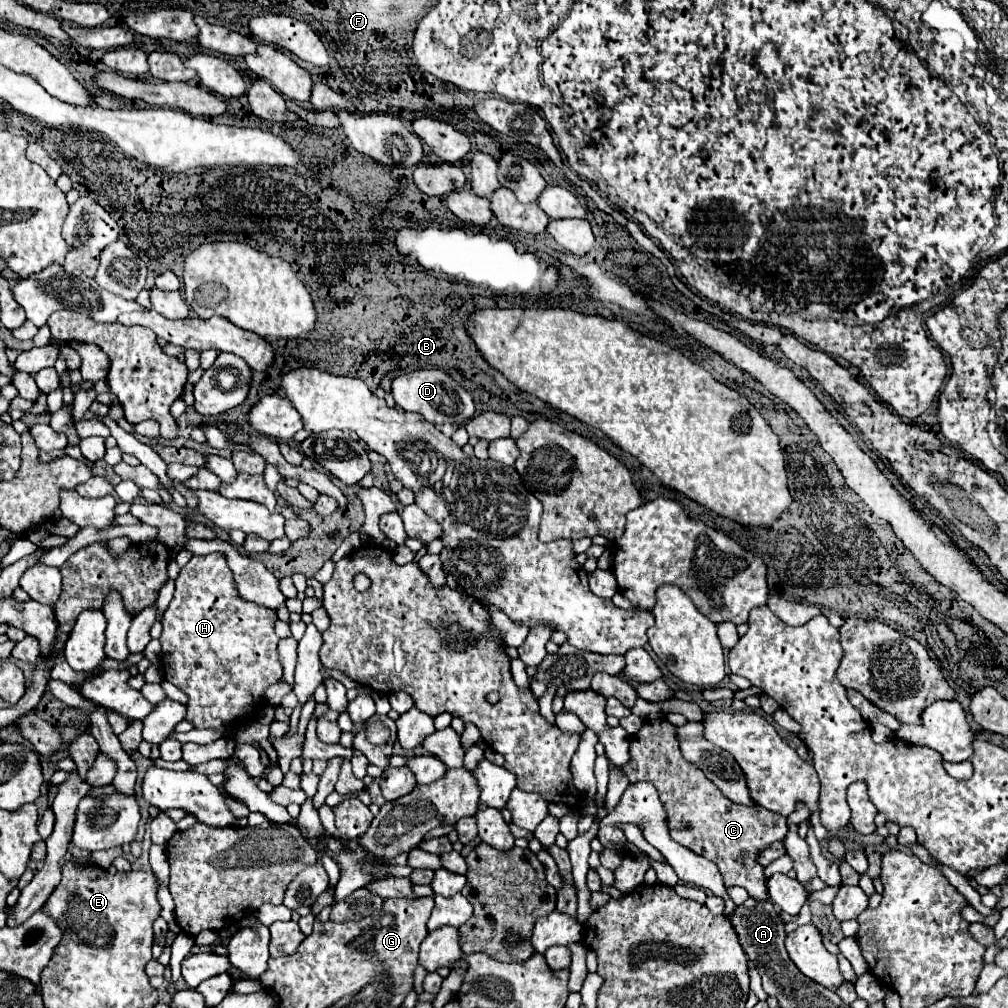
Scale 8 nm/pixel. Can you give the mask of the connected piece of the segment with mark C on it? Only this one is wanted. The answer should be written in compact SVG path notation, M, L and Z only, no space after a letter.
M658 717L646 721L644 727L632 737L630 753L632 761L622 769L626 771L630 783L648 781L658 789L660 801L668 811L672 839L716 863L724 877L724 885L744 887L752 899L766 901L766 877L764 869L756 863L756 855L764 849L764 845L784 839L784 833L788 833L786 819L780 817L780 813L772 813L760 805L736 805L724 797L722 791L712 785L704 773L700 773L700 769L684 761L674 735L674 725L666 719Z

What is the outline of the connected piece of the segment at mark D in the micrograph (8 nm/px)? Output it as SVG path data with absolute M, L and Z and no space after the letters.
M420 369L396 377L392 381L392 395L400 409L420 413L426 421L434 425L442 425L442 423L464 425L464 421L472 419L476 413L472 395L460 383L456 383L448 373L440 369Z

